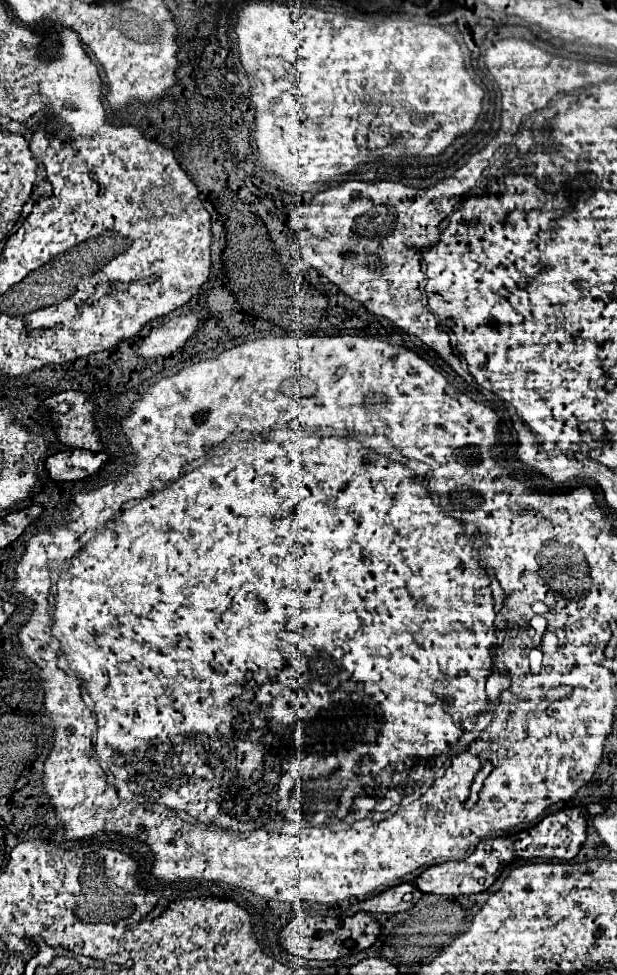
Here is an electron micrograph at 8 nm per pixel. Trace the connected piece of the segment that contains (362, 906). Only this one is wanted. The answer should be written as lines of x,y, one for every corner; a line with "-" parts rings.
405,882
405,884
399,884
395,888
389,888
381,894
375,894
373,898
369,900
363,900
363,902
357,902
353,906
353,912
359,912
359,910
365,910
365,912
371,912
371,914
381,914
381,912
403,912
403,910
409,910
413,908
413,904
423,898
425,894
419,892
419,888
413,886
413,882

